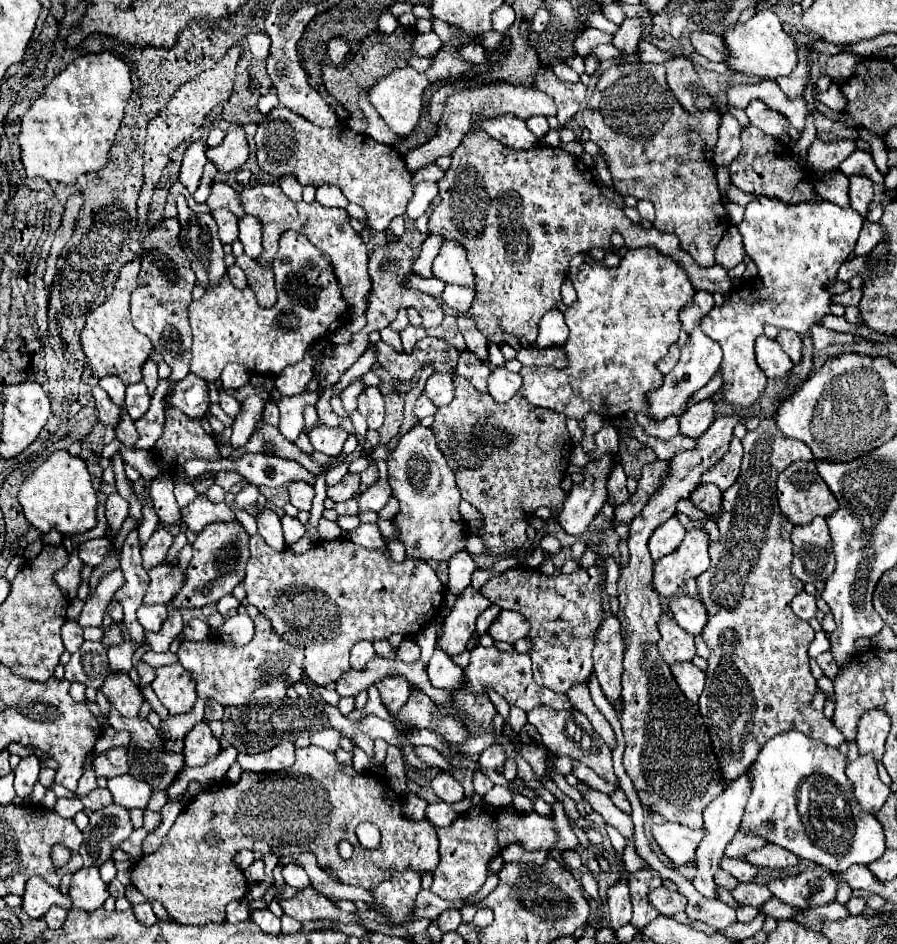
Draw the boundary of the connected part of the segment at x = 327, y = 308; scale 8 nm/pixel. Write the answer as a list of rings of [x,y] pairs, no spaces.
[[[288,230],[280,238],[280,250],[274,258],[274,278],[276,278],[276,290],[278,290],[278,302],[274,308],[260,308],[254,292],[244,288],[234,288],[228,280],[228,274],[220,278],[220,284],[212,284],[212,288],[206,288],[204,296],[198,302],[192,302],[188,306],[190,314],[190,326],[194,334],[192,344],[192,362],[190,370],[204,378],[204,380],[218,380],[220,372],[226,364],[236,362],[244,364],[250,372],[266,374],[266,376],[278,376],[286,366],[298,364],[304,360],[308,350],[312,348],[314,340],[322,340],[322,336],[330,334],[330,328],[340,328],[342,318],[348,316],[346,300],[342,298],[342,292],[338,288],[336,276],[330,268],[330,264],[324,260],[324,256],[308,242],[306,236]]]

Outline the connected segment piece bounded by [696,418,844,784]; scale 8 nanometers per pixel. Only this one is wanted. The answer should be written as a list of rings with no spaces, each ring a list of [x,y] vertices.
[[[764,418],[760,422],[760,426],[756,430],[750,430],[744,440],[742,440],[742,446],[744,446],[744,458],[742,458],[742,470],[740,470],[740,476],[736,480],[736,484],[732,484],[724,496],[722,496],[722,506],[720,506],[720,516],[718,516],[718,528],[720,528],[720,540],[714,540],[710,542],[710,558],[712,558],[712,564],[706,572],[702,572],[698,578],[696,578],[696,584],[698,584],[698,590],[700,590],[700,600],[702,604],[708,608],[708,624],[702,632],[704,636],[704,642],[706,646],[710,648],[710,658],[708,658],[708,668],[706,668],[706,686],[704,686],[704,692],[700,696],[700,714],[704,718],[704,724],[708,726],[708,732],[712,736],[712,744],[714,744],[714,750],[716,750],[716,756],[718,756],[718,764],[720,764],[720,770],[722,770],[722,776],[724,776],[724,784],[730,784],[734,778],[738,778],[758,756],[760,748],[772,738],[772,736],[778,736],[778,734],[784,734],[788,730],[798,730],[818,742],[824,742],[832,748],[838,748],[842,742],[844,742],[844,736],[834,728],[834,724],[820,712],[812,710],[810,708],[810,700],[816,692],[816,678],[810,674],[810,668],[808,668],[808,646],[810,642],[814,640],[814,630],[808,622],[800,620],[792,608],[790,608],[790,602],[794,600],[794,596],[798,596],[798,592],[804,590],[804,584],[800,584],[800,580],[796,580],[796,576],[792,576],[792,540],[790,540],[790,534],[792,534],[792,526],[780,512],[778,508],[778,502],[776,502],[776,478],[780,472],[784,472],[784,468],[788,468],[794,460],[812,460],[812,452],[810,448],[800,442],[800,440],[794,440],[786,434],[782,434],[774,420],[772,418]]]

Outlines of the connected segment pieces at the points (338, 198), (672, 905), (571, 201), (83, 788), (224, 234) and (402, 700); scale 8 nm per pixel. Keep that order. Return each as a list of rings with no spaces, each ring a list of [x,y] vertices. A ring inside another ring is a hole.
[[[328,186],[328,190],[318,188],[316,200],[318,200],[320,204],[324,204],[324,206],[334,206],[334,208],[346,208],[346,206],[348,206],[346,196],[344,196],[336,186]]]
[[[664,886],[660,888],[654,888],[650,894],[648,894],[648,900],[650,904],[654,904],[658,908],[660,914],[664,916],[672,916],[680,910],[686,908],[686,896],[682,896],[680,892],[674,892],[674,890],[668,890]]]
[[[476,130],[464,136],[460,148],[456,148],[450,158],[456,160],[438,182],[442,202],[430,214],[428,234],[444,234],[446,238],[458,240],[468,250],[468,262],[476,274],[478,296],[470,312],[466,314],[476,318],[480,332],[496,344],[504,342],[502,330],[535,342],[540,318],[560,302],[560,286],[568,274],[570,258],[590,248],[602,248],[604,252],[608,252],[610,236],[618,230],[622,232],[628,248],[651,246],[660,254],[666,254],[678,262],[680,268],[688,272],[688,278],[696,290],[708,290],[712,294],[718,292],[722,296],[732,290],[732,282],[724,268],[720,268],[718,264],[710,268],[696,266],[696,262],[690,260],[690,256],[680,248],[676,236],[658,232],[654,227],[645,229],[641,225],[632,224],[626,214],[616,208],[616,204],[602,196],[600,188],[594,182],[592,170],[580,158],[568,154],[562,148],[536,146],[530,150],[516,150],[500,144],[498,140],[492,140],[492,136],[488,136],[484,130]]]
[[[86,770],[86,772],[82,774],[82,778],[80,778],[80,782],[78,782],[76,794],[78,794],[78,796],[88,794],[88,792],[92,792],[96,786],[98,786],[98,784],[96,784],[96,774],[94,774],[92,770]]]
[[[220,208],[214,210],[212,216],[218,222],[218,238],[222,244],[232,244],[234,240],[238,240],[238,218],[232,212]]]
[[[388,676],[388,678],[382,678],[378,684],[376,684],[378,692],[380,692],[380,698],[382,698],[382,704],[386,706],[388,712],[396,714],[408,700],[410,696],[410,684],[400,678],[400,676]]]

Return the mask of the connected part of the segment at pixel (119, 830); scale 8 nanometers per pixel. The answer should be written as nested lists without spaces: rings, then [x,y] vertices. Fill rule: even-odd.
[[[110,804],[92,812],[80,846],[84,866],[102,866],[112,856],[112,852],[132,834],[132,830],[130,810],[124,806]]]

